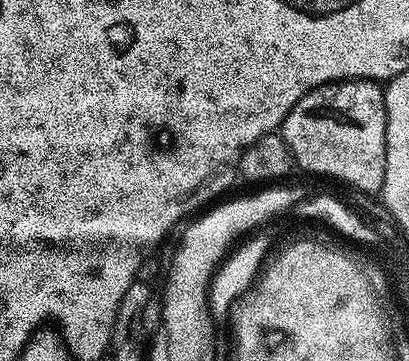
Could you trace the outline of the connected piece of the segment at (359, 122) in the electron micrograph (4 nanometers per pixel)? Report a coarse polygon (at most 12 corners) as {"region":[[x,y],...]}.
{"region":[[324,82],[279,131],[305,165],[321,150],[385,150],[385,91]]}

